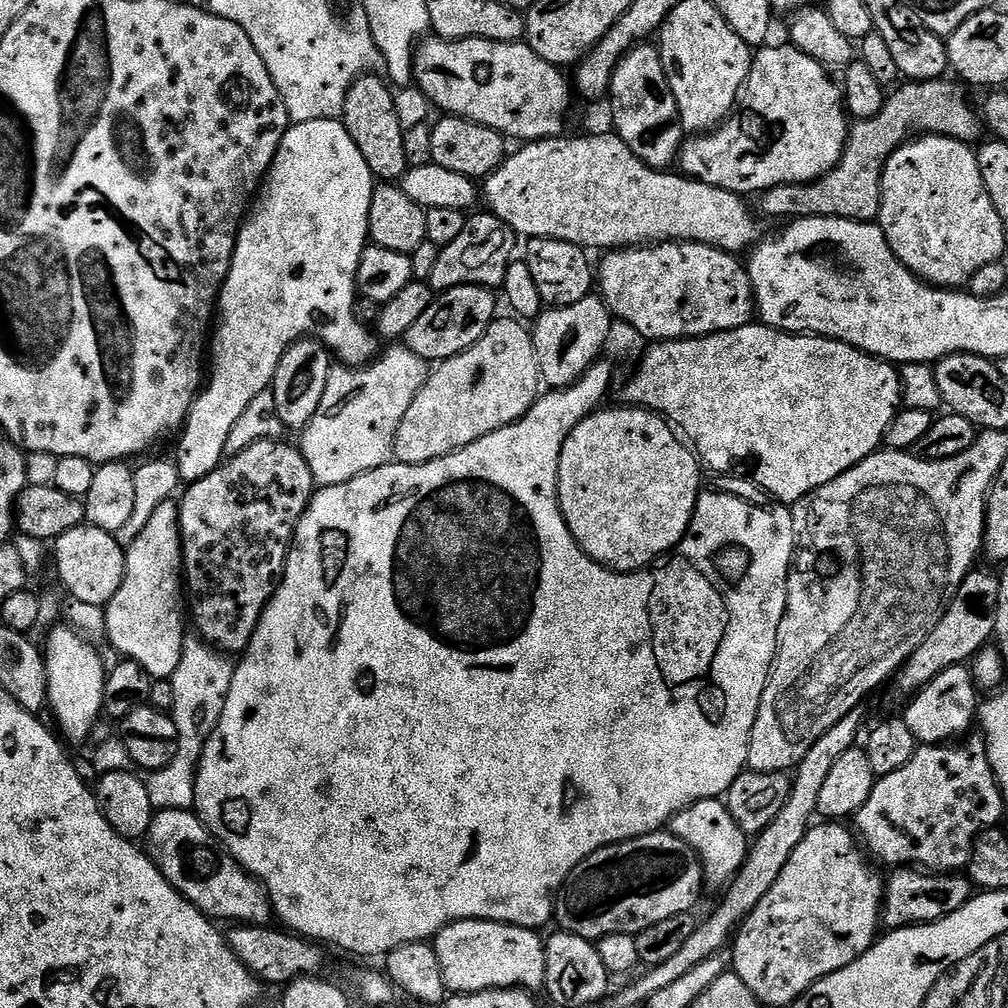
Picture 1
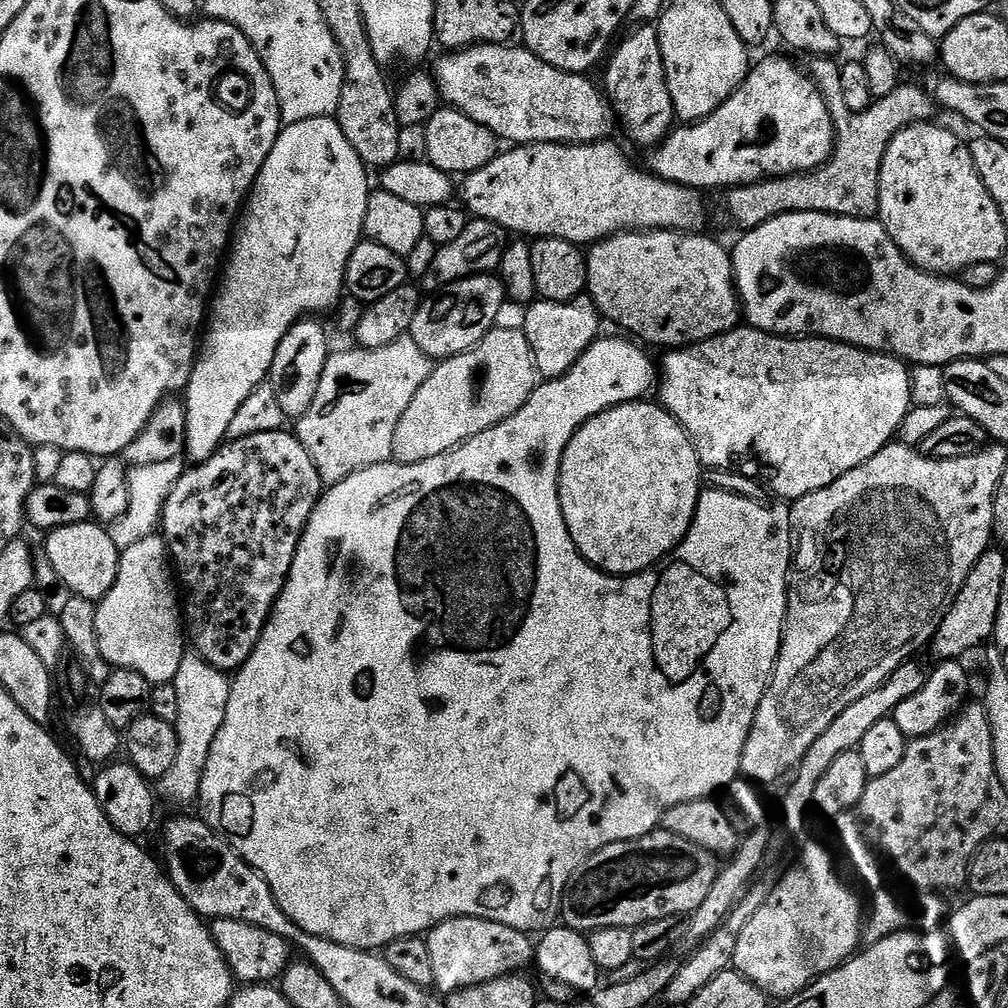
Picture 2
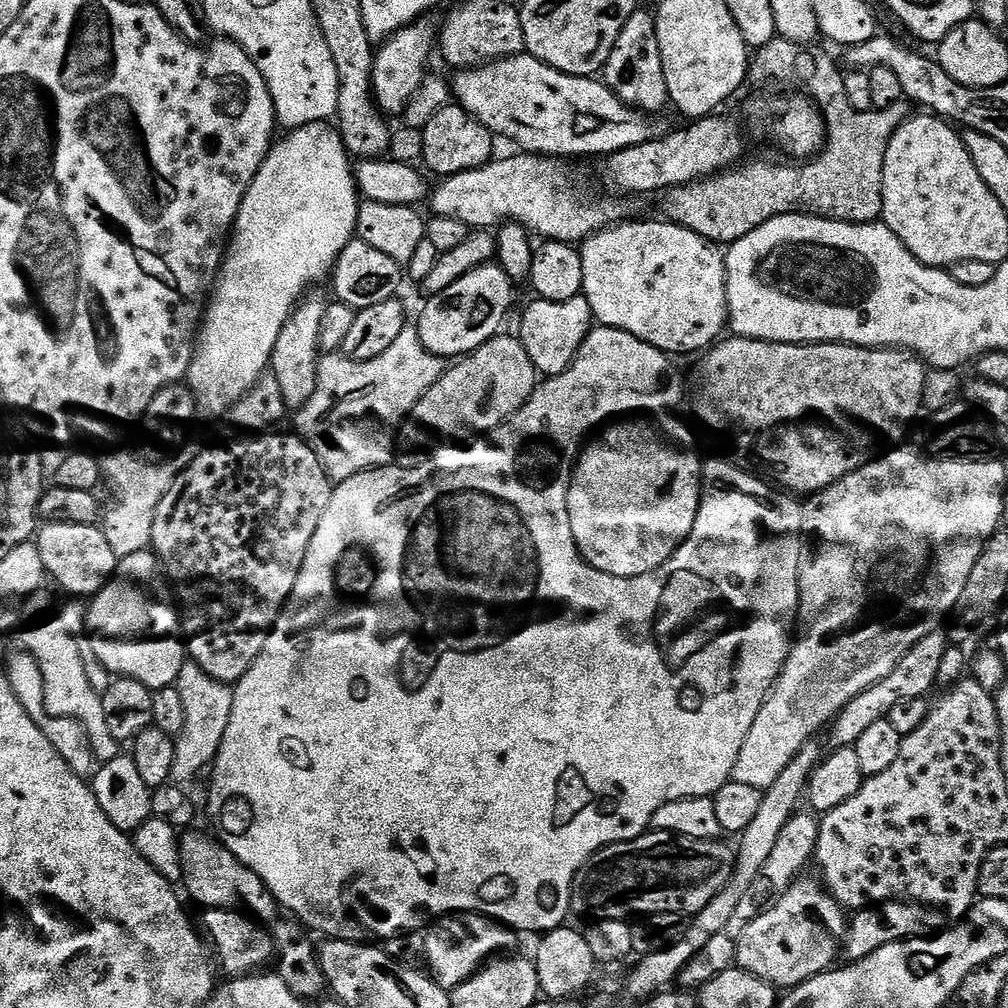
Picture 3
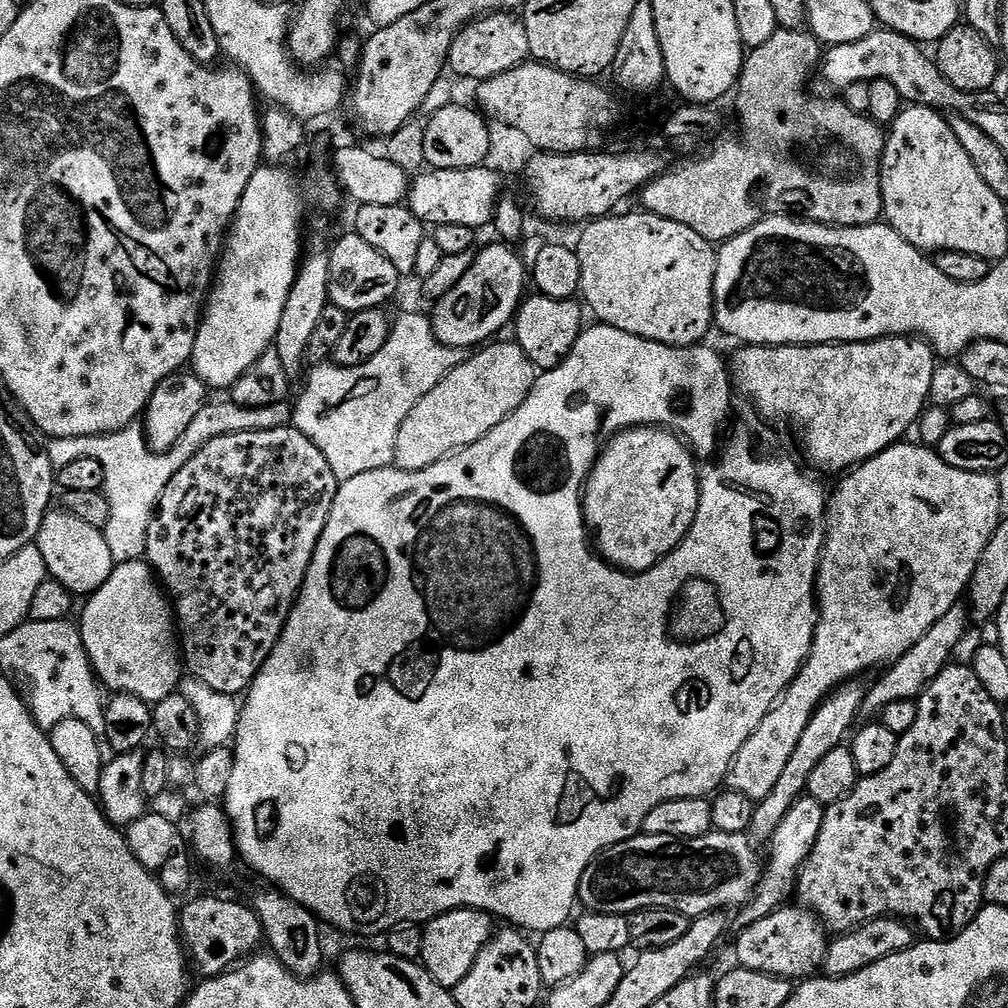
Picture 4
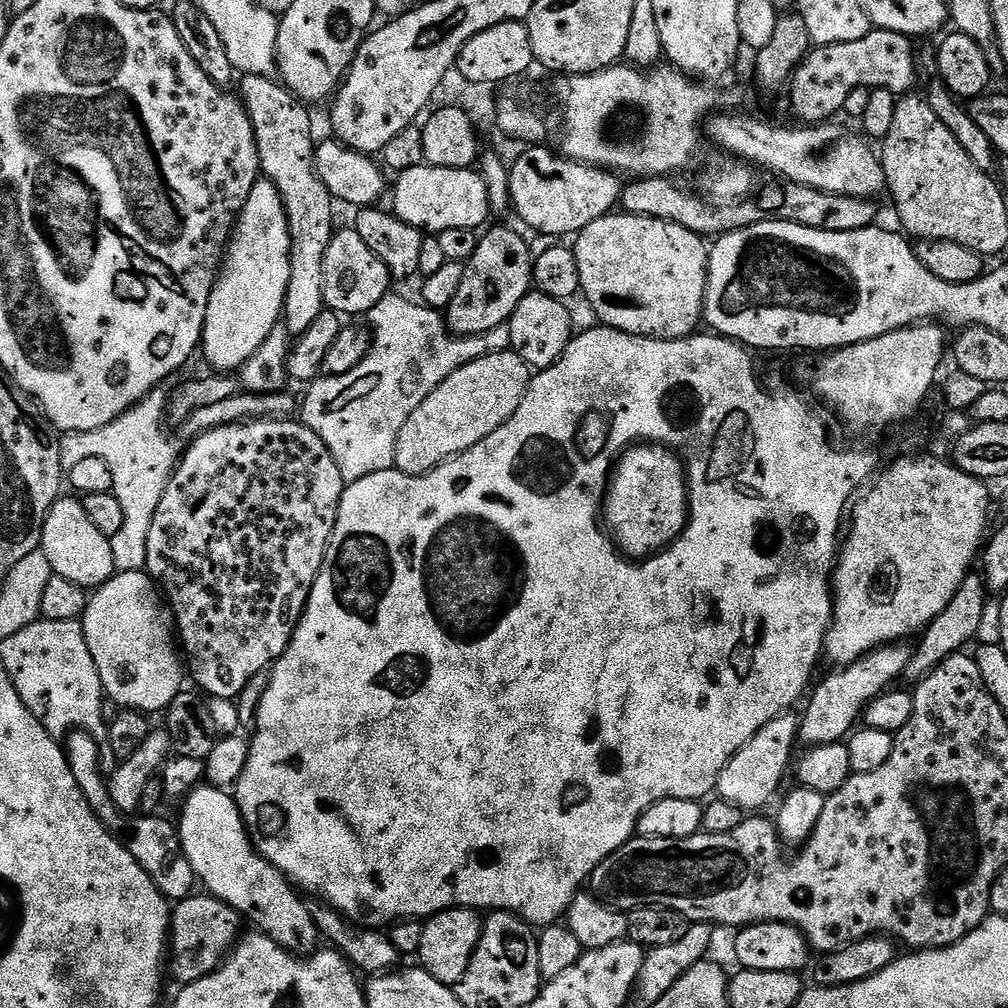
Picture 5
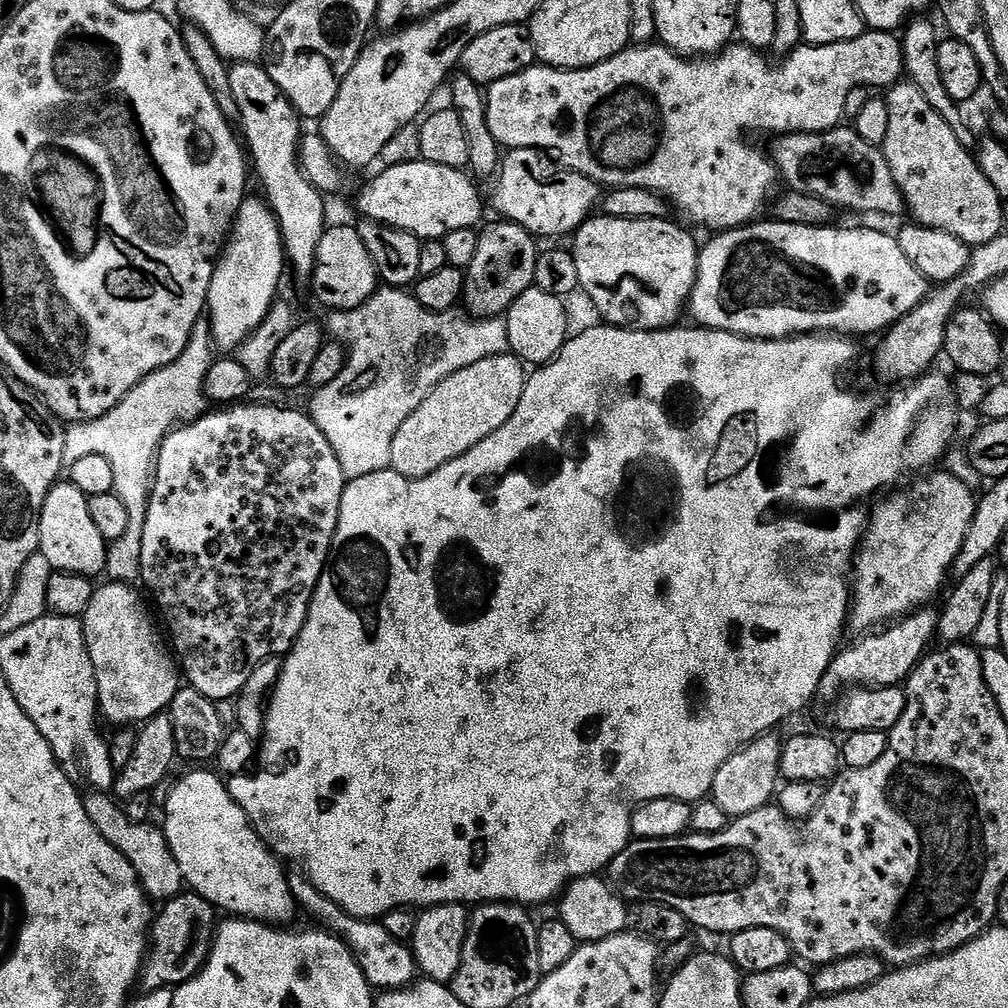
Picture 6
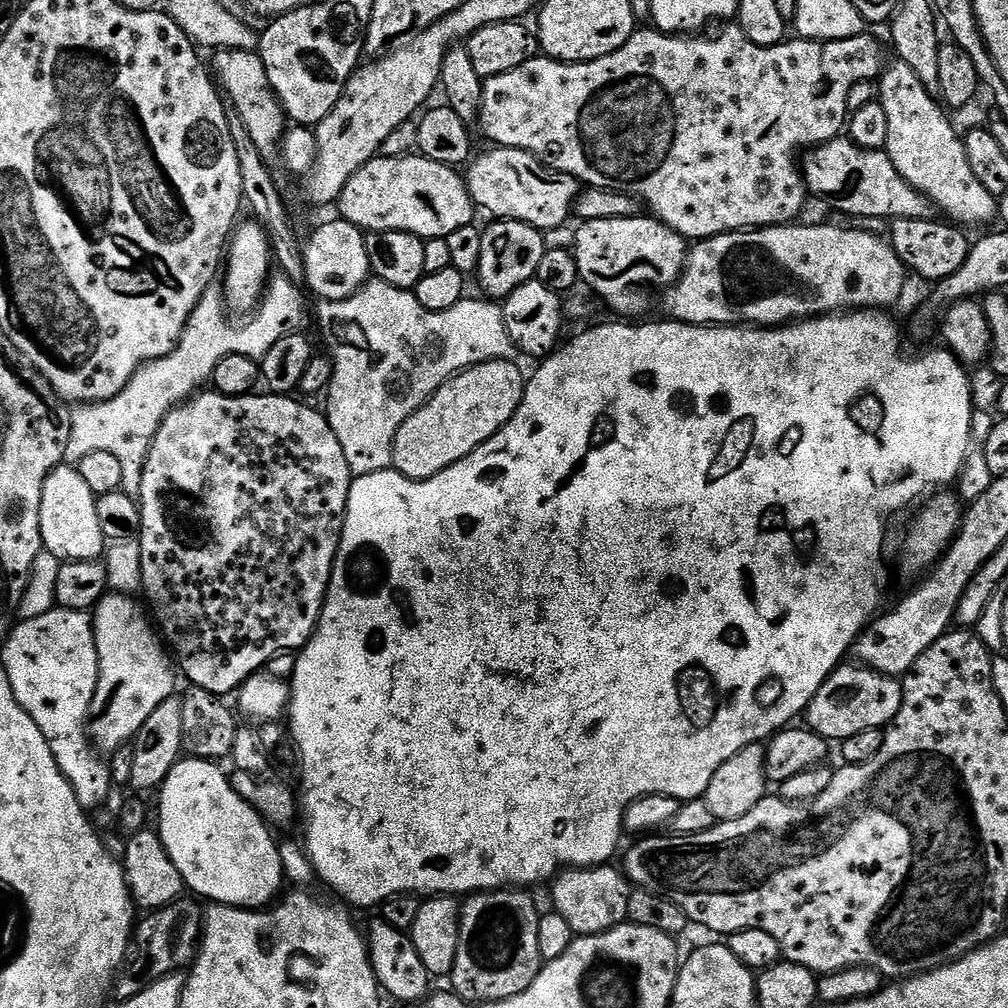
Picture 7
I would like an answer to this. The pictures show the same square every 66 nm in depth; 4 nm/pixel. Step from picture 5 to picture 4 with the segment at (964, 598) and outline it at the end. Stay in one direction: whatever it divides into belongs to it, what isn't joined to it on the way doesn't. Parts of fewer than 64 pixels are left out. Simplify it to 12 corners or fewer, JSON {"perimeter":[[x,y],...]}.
{"perimeter":[[950,606],[867,685],[860,716],[919,701],[953,663],[970,625]]}

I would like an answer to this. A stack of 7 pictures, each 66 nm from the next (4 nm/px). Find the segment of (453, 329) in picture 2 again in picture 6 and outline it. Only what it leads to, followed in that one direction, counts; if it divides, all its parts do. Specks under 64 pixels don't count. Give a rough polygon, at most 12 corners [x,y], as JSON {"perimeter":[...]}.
{"perimeter":[[522,226],[480,232],[462,304],[503,317],[536,283],[537,241]]}

